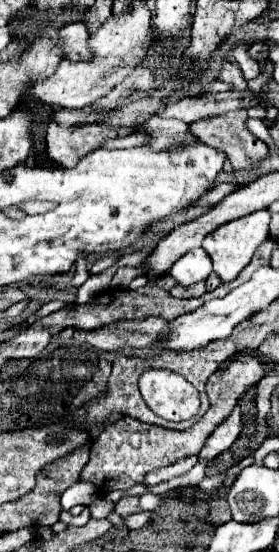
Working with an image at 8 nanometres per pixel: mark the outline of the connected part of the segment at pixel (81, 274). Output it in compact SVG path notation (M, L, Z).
M80 254L78 260L76 260L76 276L72 280L72 286L82 286L86 282L86 276L88 276L88 268L86 268L86 262L88 262L88 256L86 254Z

